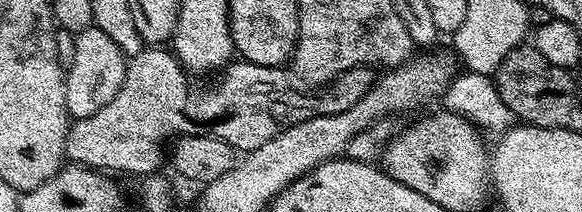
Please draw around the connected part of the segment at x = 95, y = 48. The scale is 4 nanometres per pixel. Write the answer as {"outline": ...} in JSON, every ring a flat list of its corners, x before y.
{"outline":[[93,26,75,33,75,37,74,62,66,68,66,106,73,121,98,114,98,110,118,94,128,69,122,50,118,50,118,45,107,34,102,34,102,30]]}

